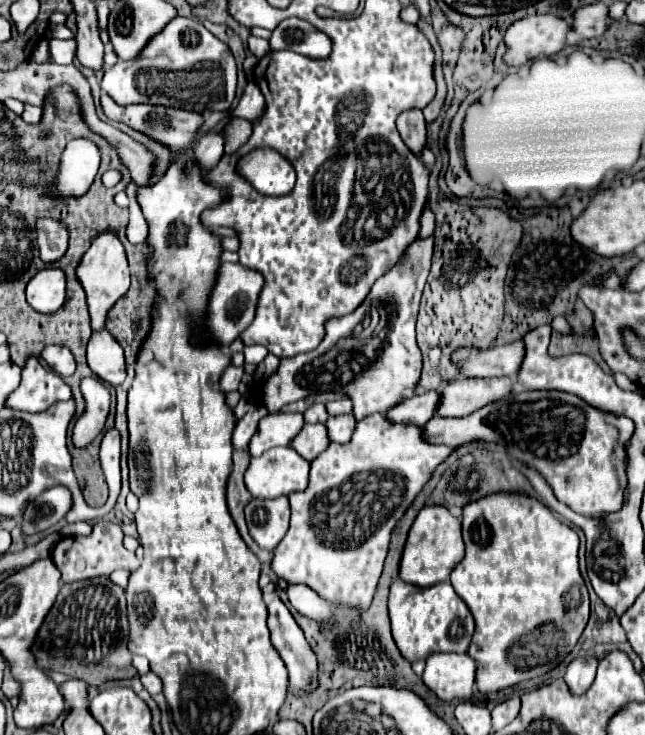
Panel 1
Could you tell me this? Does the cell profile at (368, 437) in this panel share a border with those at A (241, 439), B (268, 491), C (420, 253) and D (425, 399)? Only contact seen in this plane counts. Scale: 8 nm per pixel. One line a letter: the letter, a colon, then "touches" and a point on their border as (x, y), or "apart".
A: apart
B: touches (307, 484)
C: touches (371, 413)
D: touches (402, 422)

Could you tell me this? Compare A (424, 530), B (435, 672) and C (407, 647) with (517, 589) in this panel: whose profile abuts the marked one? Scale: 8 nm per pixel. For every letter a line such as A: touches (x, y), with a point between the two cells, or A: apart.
A: touches (464, 547)
B: touches (476, 670)
C: touches (469, 611)

